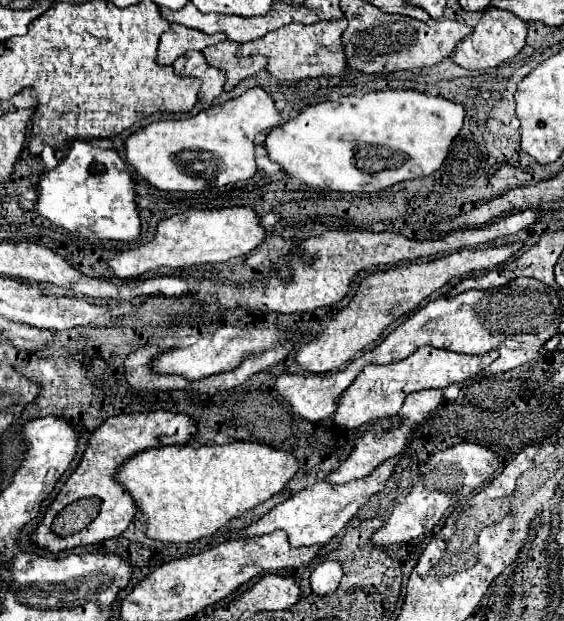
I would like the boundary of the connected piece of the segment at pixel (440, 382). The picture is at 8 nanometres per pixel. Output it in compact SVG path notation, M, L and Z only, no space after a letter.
M421 346L417 352L413 352L409 358L397 364L365 366L365 370L341 396L341 404L333 414L333 422L341 428L359 428L363 424L377 422L381 418L391 418L401 410L407 394L427 388L445 388L449 384L473 378L477 372L485 370L497 356L499 356L497 350L491 350L489 354L481 356L469 356L469 354L455 354L449 350L437 350L433 346Z

